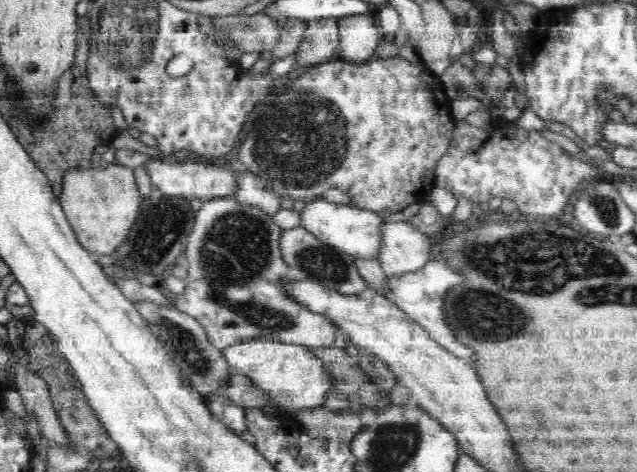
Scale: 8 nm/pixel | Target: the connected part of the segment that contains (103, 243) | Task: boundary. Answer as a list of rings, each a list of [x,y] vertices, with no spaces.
[[[113,163],[69,168],[62,178],[61,193],[57,199],[79,244],[93,255],[110,255],[124,245],[142,203],[133,171]]]

